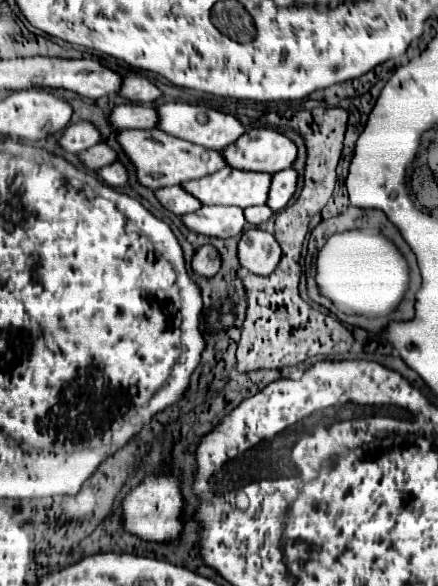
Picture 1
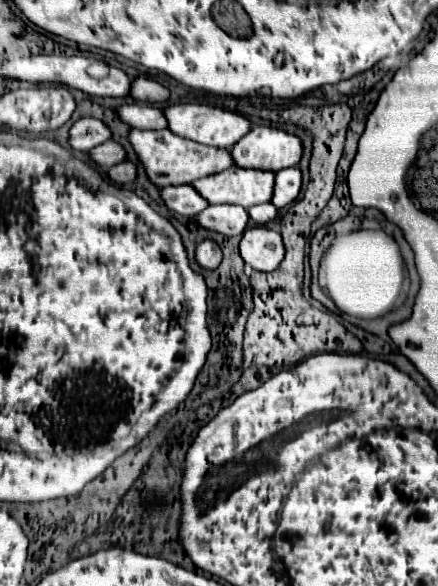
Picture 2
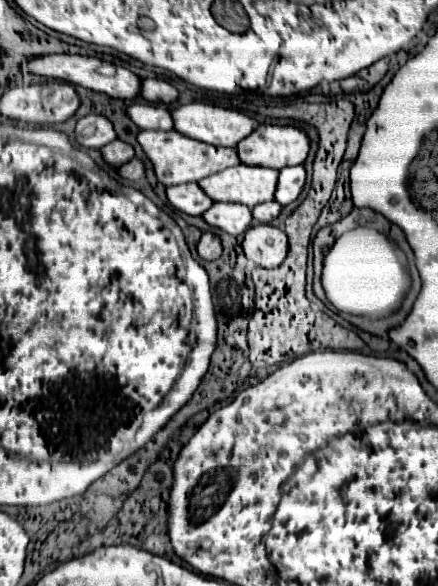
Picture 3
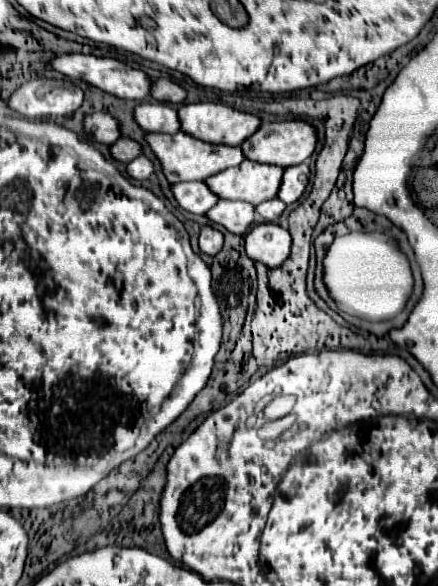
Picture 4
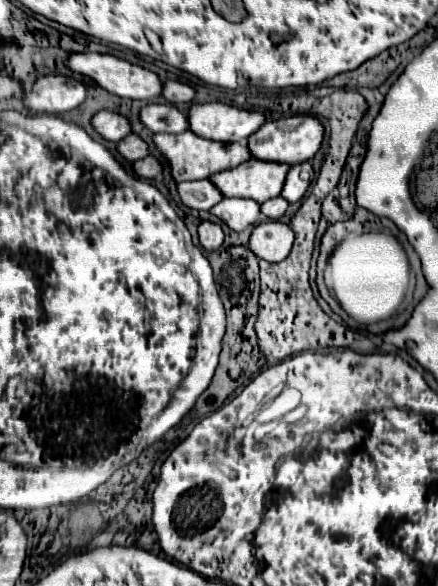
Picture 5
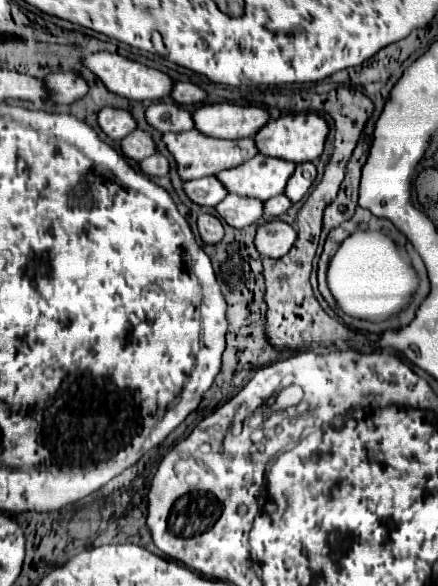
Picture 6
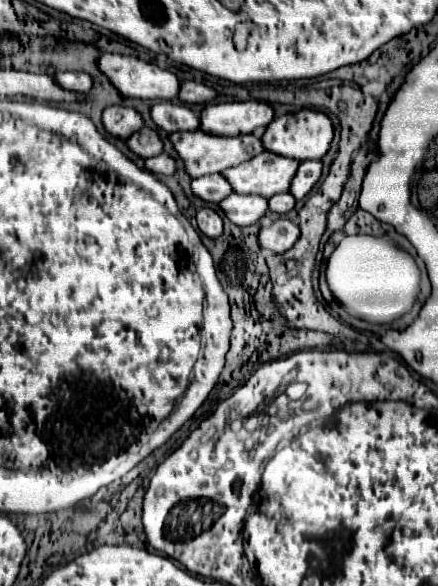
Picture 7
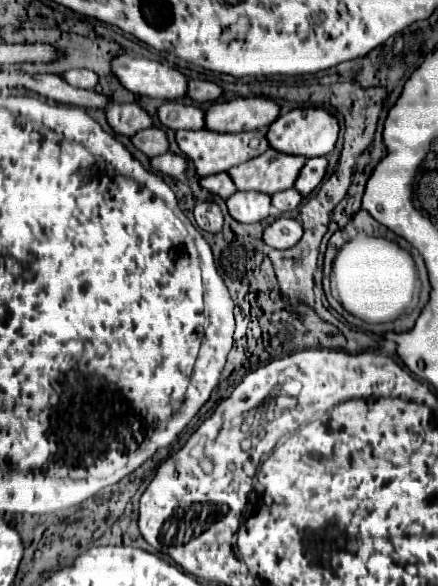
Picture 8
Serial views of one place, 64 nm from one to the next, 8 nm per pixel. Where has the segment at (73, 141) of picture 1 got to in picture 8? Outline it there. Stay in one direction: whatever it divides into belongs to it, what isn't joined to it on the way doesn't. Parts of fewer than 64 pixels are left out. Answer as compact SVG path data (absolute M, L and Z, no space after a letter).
M110 104L106 108L106 122L116 134L134 136L138 130L150 128L152 120L138 104Z

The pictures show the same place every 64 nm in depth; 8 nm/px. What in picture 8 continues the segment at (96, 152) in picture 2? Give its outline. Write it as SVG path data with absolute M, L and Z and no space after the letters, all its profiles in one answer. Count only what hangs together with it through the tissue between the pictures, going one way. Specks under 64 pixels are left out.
M154 126L152 128L146 128L146 130L138 132L138 134L134 134L130 140L148 158L154 158L154 156L160 156L160 154L168 152L166 134L160 128L154 128Z

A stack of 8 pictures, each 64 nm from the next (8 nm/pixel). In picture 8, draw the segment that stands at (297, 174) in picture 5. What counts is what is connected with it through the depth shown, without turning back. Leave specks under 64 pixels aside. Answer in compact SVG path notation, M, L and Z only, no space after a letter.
M310 158L304 168L300 170L300 178L296 180L294 188L302 194L302 196L308 196L318 184L320 180L324 178L324 172L326 172L326 158Z

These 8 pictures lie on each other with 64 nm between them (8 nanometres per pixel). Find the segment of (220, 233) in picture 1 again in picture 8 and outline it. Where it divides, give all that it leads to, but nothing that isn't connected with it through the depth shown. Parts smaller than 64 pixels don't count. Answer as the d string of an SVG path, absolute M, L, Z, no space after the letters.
M236 192L226 200L230 216L240 224L254 224L270 214L270 196L262 192Z

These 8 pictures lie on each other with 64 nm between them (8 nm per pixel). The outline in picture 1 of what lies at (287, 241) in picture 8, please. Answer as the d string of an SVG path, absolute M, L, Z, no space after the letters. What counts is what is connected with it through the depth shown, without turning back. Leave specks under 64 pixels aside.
M248 228L238 242L240 266L256 276L272 274L280 262L280 254L282 250L274 236L260 228Z

